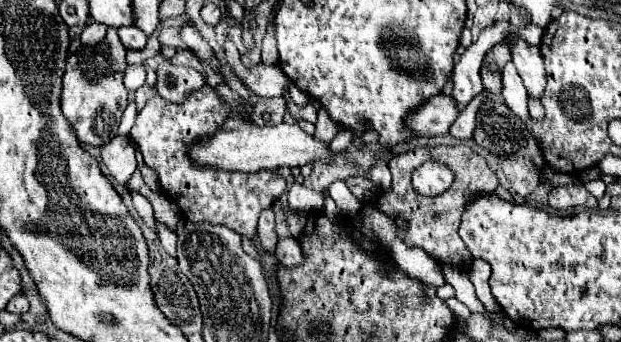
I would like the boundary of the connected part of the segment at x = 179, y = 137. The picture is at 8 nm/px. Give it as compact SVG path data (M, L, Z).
M204 85L180 105L168 103L162 97L150 99L138 113L130 137L136 141L144 163L158 173L162 191L178 205L186 219L198 223L220 223L244 237L254 237L260 213L268 209L286 189L284 177L266 169L258 173L198 169L198 165L190 165L190 159L186 157L186 147L192 141L214 133L214 129L218 129L218 125L222 125L228 115L230 105L224 103L212 87Z

